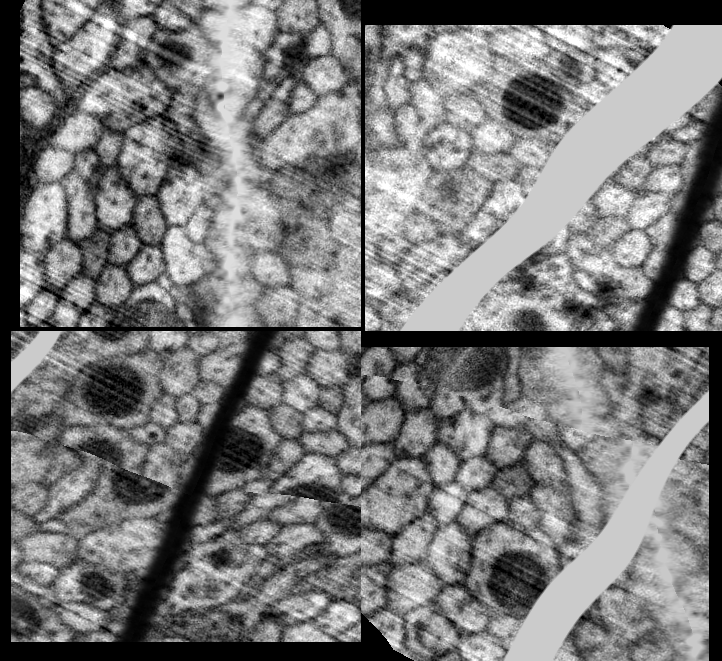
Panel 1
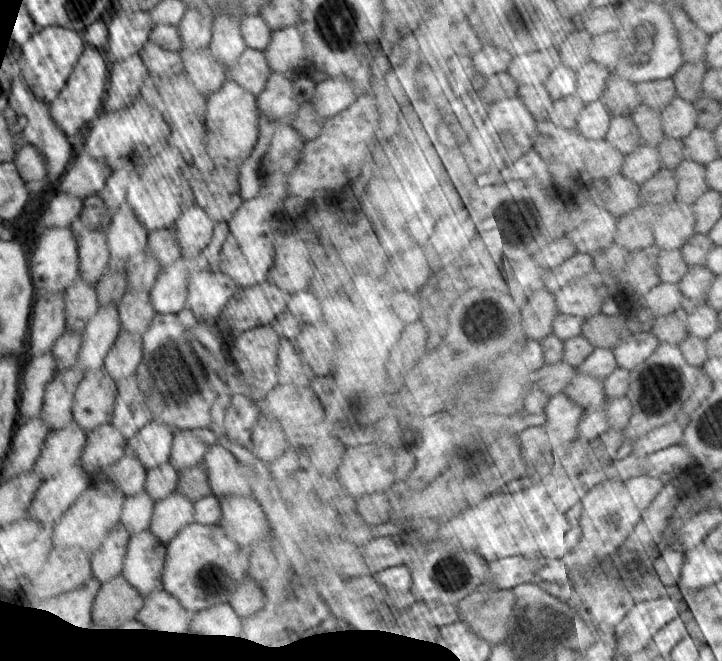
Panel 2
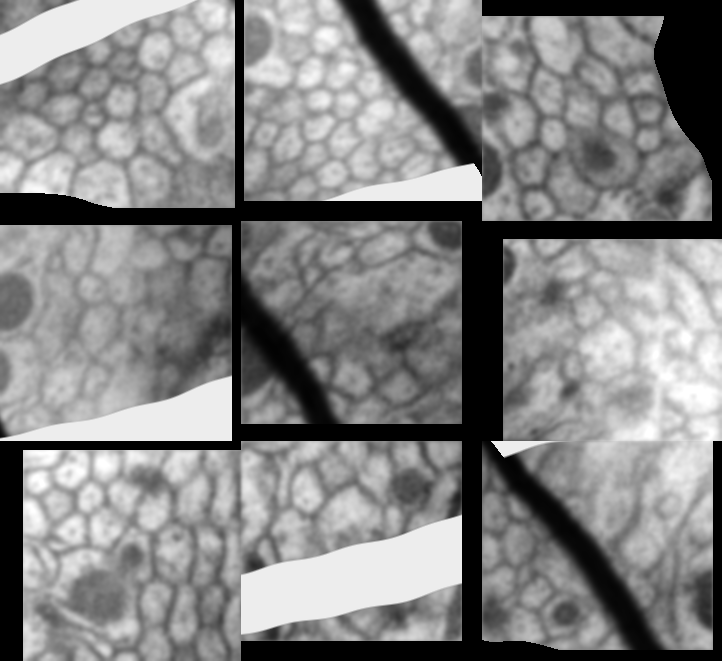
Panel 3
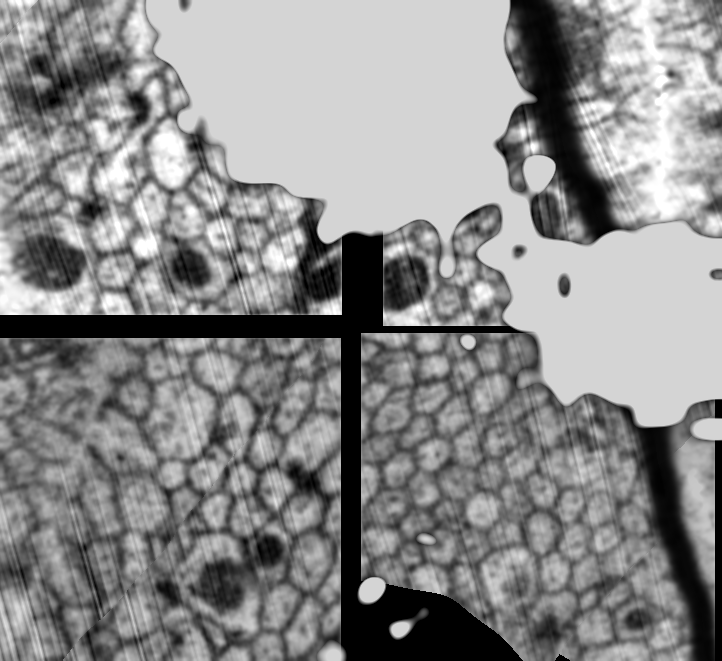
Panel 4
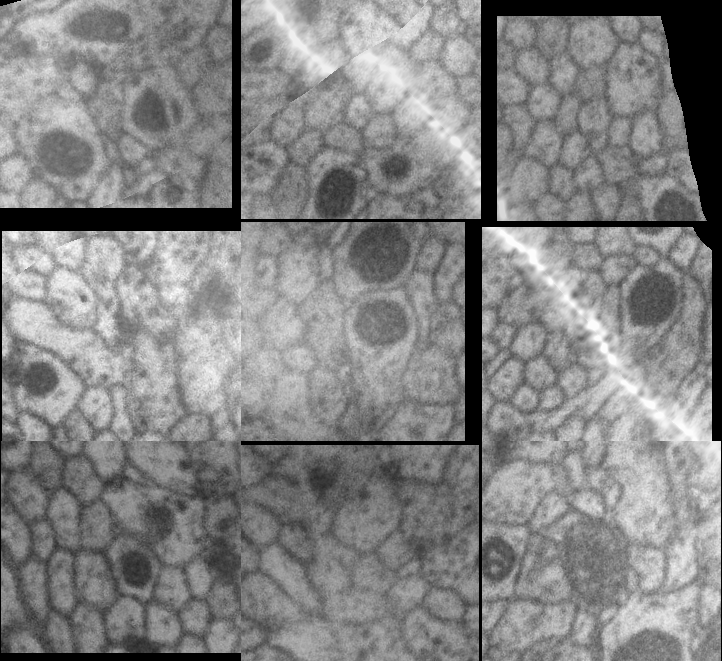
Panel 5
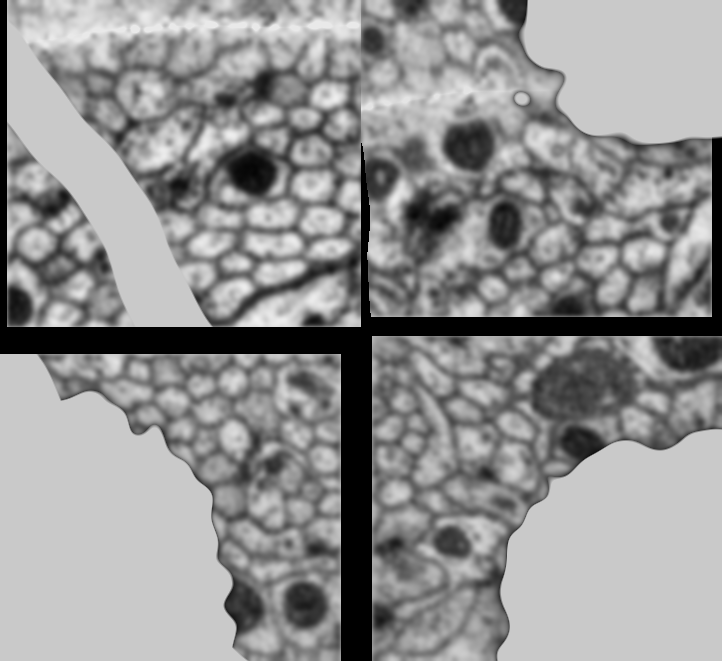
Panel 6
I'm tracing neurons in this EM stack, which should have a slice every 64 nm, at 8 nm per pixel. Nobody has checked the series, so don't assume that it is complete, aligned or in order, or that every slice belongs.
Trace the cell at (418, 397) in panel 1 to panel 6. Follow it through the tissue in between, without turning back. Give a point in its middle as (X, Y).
(280, 216)

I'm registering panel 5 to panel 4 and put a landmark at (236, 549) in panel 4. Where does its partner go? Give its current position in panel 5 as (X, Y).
(165, 557)

